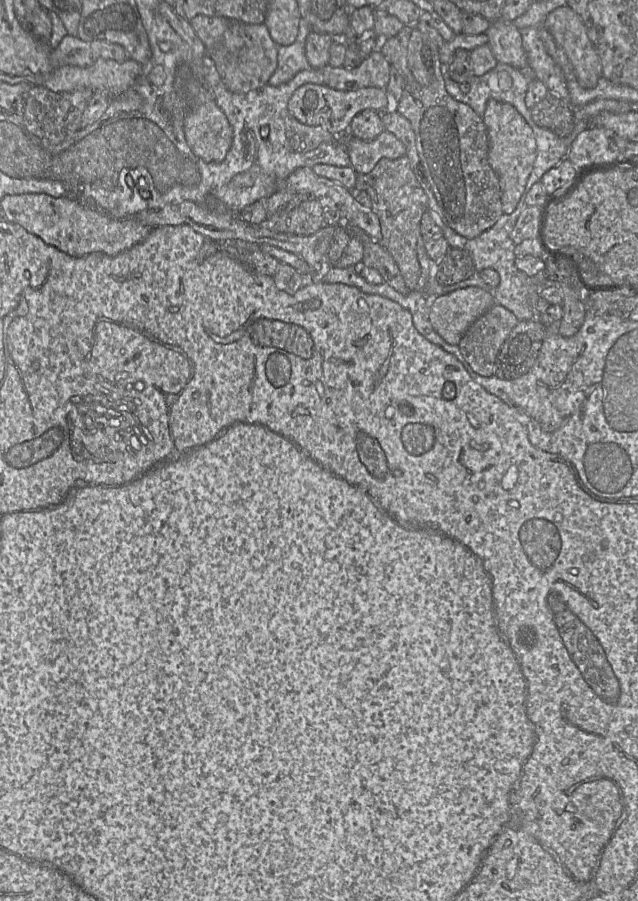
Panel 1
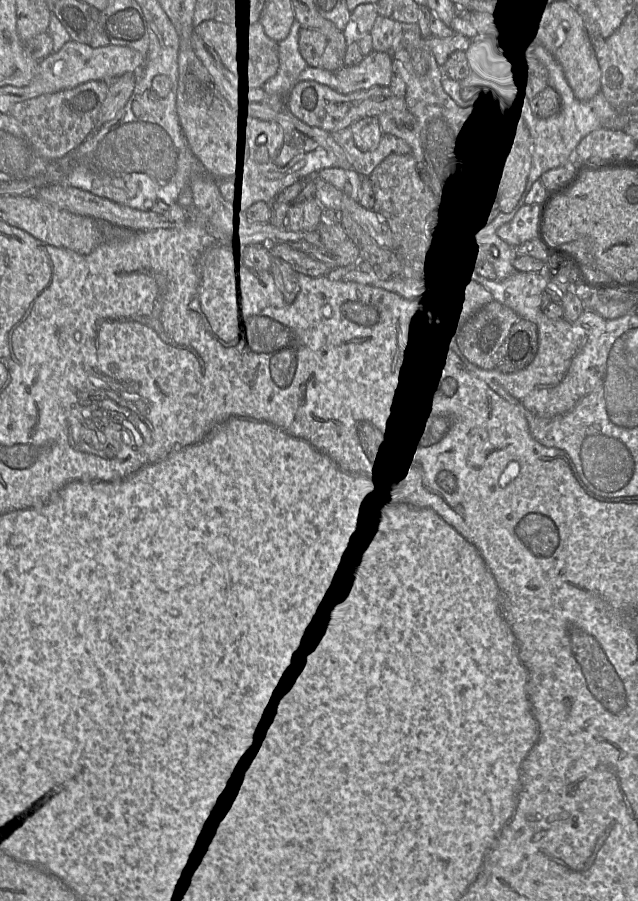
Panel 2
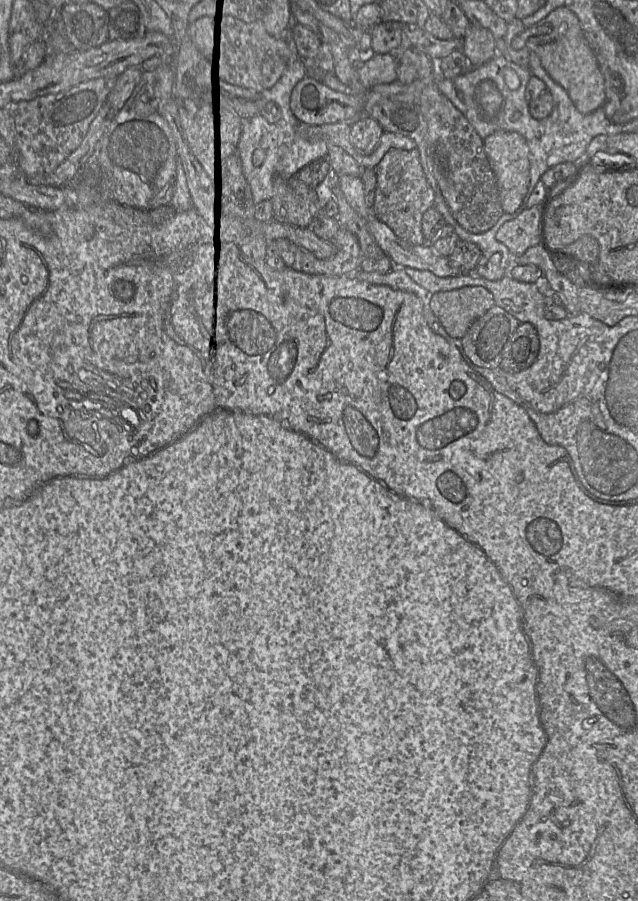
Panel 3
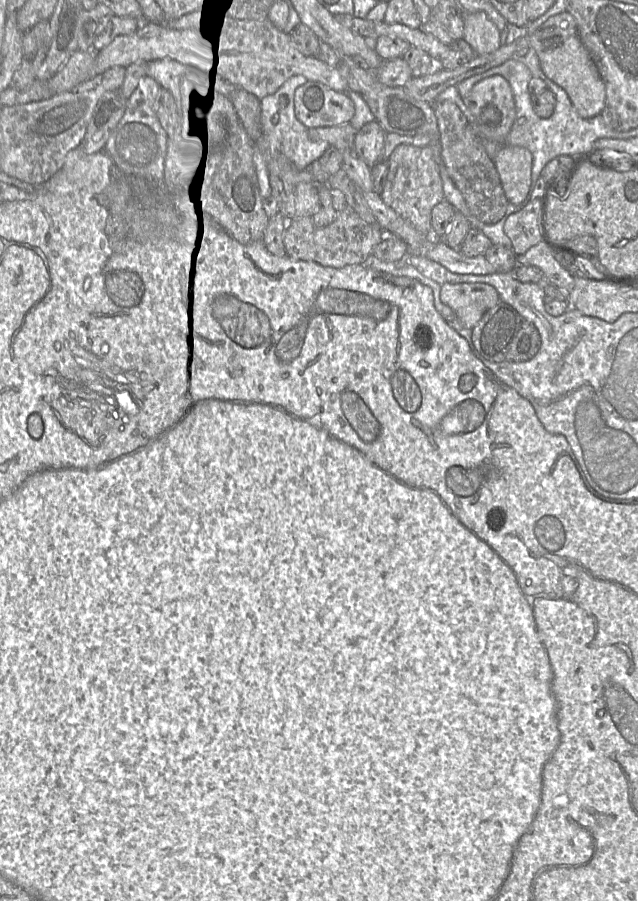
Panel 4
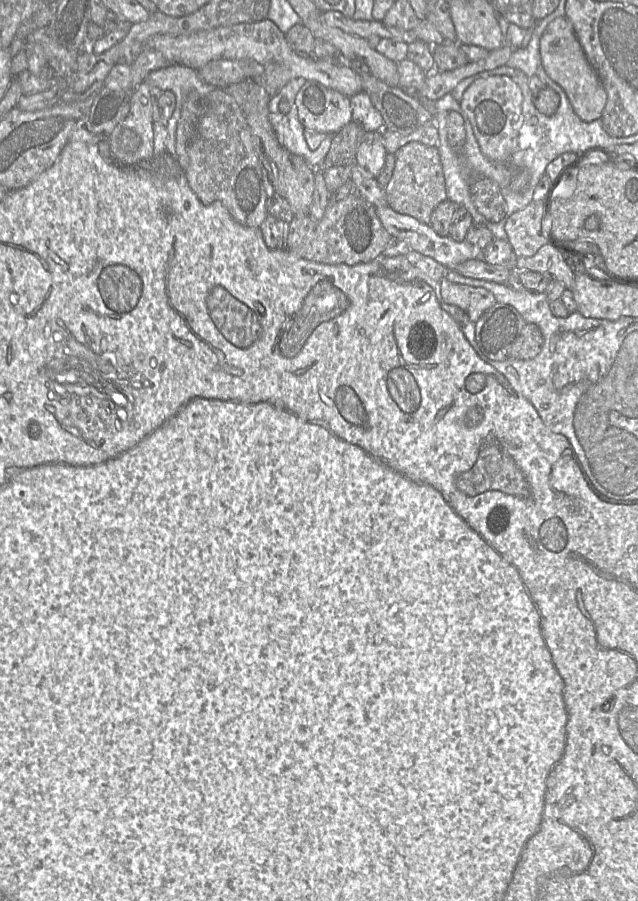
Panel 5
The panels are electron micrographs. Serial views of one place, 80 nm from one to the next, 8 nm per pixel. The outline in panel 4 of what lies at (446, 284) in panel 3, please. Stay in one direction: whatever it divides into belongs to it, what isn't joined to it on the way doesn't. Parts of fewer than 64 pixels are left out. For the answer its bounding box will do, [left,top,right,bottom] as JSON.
[403,252,481,285]

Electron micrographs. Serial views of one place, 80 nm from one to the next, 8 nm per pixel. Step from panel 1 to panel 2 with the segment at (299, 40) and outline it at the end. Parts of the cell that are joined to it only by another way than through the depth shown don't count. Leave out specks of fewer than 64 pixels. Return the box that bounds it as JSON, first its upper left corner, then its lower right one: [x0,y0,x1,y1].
[263,20,308,101]

